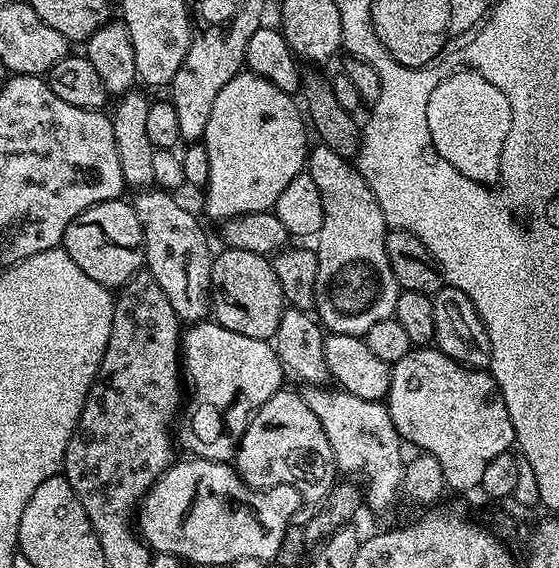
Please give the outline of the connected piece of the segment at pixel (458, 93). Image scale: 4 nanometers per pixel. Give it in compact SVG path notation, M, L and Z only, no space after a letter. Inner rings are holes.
M438 82L427 98L427 130L431 130L431 142L435 142L439 158L448 163L453 175L481 174L487 166L493 166L496 172L503 172L501 153L506 151L509 133L513 131L513 111L507 102L507 94L503 94L499 86L484 82Z

